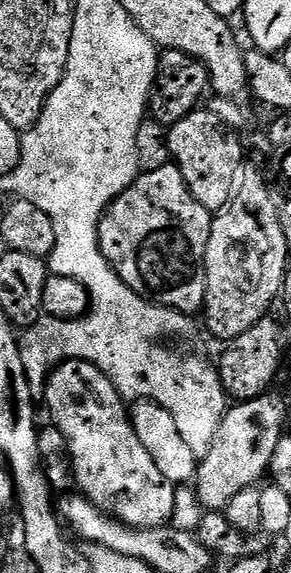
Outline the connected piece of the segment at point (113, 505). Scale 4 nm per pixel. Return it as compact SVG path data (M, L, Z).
M62 361L49 374L45 383L44 404L49 404L52 424L65 436L69 458L72 461L72 480L82 497L86 497L97 509L120 521L131 529L160 529L177 505L174 486L162 479L155 461L139 443L135 435L130 410L124 397L118 393L103 371L86 361Z

